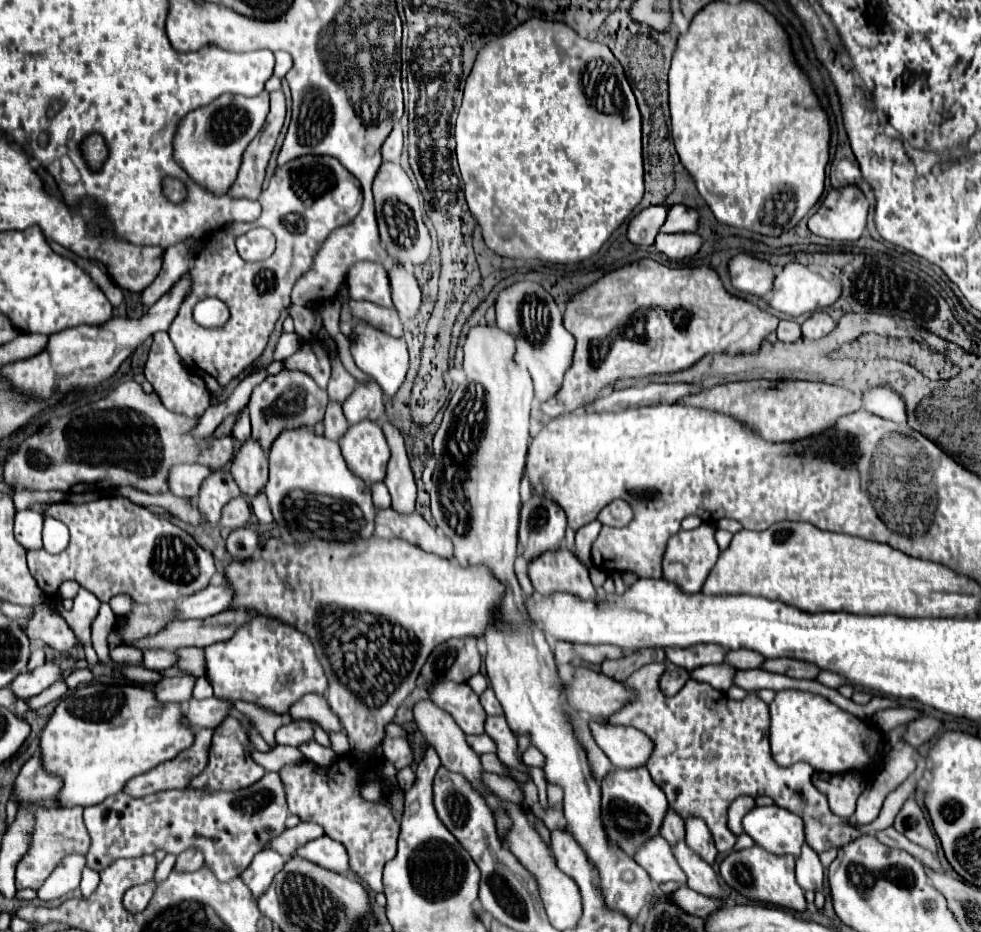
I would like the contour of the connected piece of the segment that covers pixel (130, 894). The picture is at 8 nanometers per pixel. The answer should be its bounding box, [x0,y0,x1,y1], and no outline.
[122,884,154,914]

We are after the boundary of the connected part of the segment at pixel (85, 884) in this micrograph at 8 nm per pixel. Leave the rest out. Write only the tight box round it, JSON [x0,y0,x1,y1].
[80,866,98,896]

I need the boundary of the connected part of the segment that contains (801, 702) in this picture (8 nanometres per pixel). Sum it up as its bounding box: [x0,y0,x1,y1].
[770,690,882,774]

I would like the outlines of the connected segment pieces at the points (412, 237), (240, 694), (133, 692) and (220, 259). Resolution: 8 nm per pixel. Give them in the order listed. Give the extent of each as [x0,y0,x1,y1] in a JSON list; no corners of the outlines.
[[374,162,432,268],[206,616,328,714],[40,682,194,808],[168,156,362,396]]

